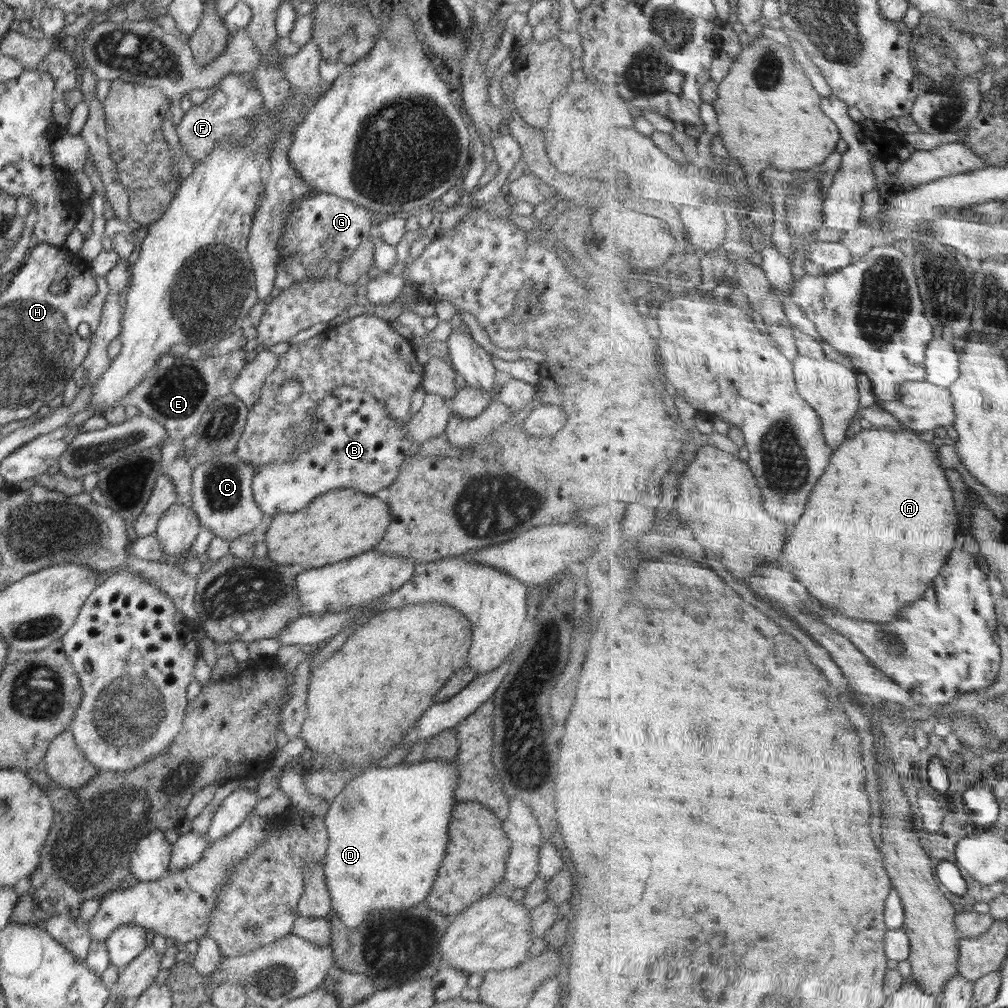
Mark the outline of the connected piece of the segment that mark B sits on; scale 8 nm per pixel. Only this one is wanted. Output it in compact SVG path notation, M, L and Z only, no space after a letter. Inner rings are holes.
M338 386L320 400L312 414L316 446L289 458L286 463L262 465L252 483L254 500L264 515L298 512L325 492L355 489L370 495L383 495L397 479L404 454L413 451L406 426L392 420L374 396L348 386Z

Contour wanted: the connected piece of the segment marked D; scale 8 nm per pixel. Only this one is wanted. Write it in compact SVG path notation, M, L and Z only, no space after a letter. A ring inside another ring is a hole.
M452 761L370 767L352 778L329 803L323 818L329 843L322 870L331 912L346 928L354 930L358 924L364 924L372 912L398 911L424 902L446 853L448 824L456 803L454 793L458 781L459 772Z

